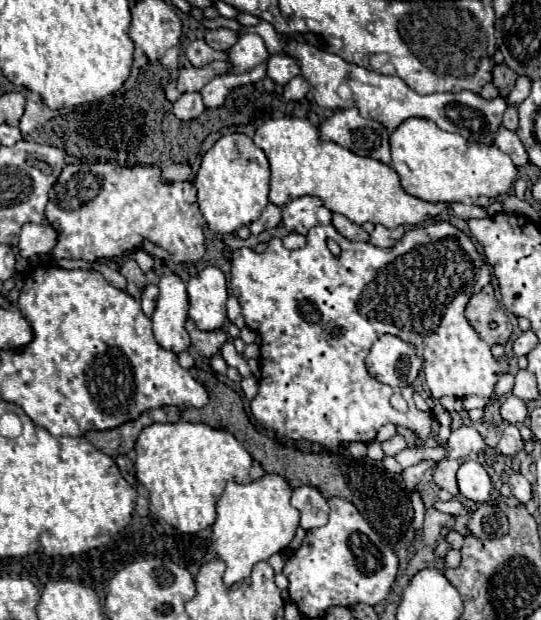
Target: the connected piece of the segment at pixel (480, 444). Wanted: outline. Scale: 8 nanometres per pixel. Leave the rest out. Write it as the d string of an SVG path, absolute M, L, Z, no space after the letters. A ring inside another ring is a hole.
M461 426L461 428L457 428L457 430L451 432L447 448L449 448L449 458L463 458L463 456L469 456L469 454L467 452L457 452L459 448L477 452L477 448L489 448L489 446L485 444L485 440L477 432L477 428L473 428L473 426ZM453 448L455 448L455 452L453 452Z

